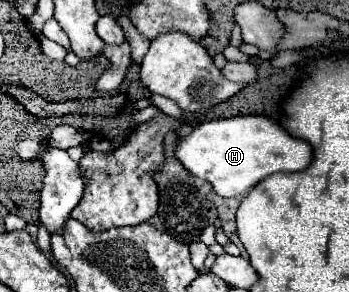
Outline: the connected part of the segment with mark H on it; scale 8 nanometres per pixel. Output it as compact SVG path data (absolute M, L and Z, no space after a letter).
M235 116L199 124L189 136L179 138L175 156L193 176L207 180L219 196L233 198L247 194L275 172L303 172L313 162L313 148L267 116Z

